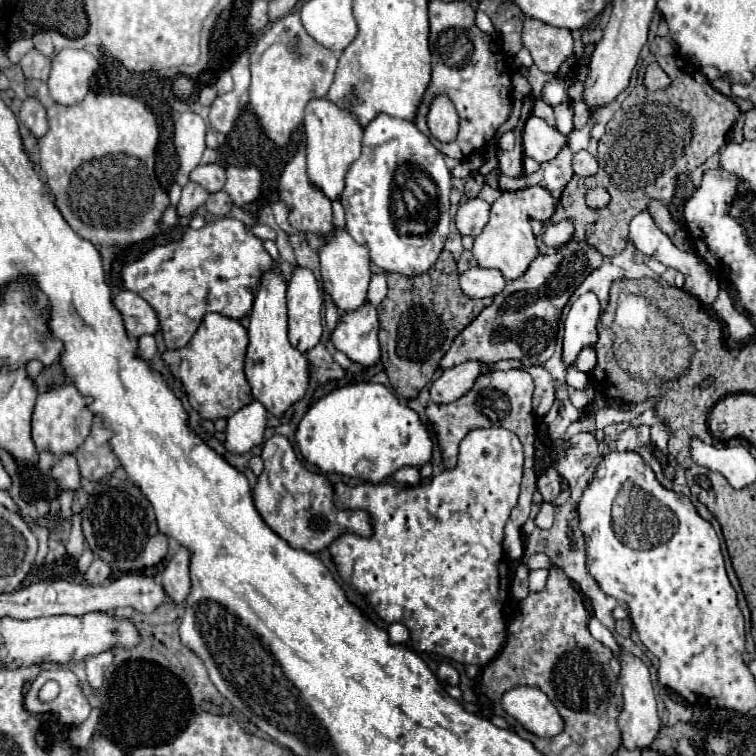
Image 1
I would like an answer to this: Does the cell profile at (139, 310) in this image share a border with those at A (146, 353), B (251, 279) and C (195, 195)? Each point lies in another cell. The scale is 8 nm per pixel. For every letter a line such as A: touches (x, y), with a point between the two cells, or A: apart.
A: touches (145, 334)
B: touches (145, 302)
C: apart

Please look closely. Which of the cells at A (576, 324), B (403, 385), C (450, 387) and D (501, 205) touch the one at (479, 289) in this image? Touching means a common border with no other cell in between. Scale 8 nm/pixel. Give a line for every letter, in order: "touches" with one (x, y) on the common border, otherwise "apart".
A: apart
B: touches (467, 294)
C: apart
D: touches (496, 269)

